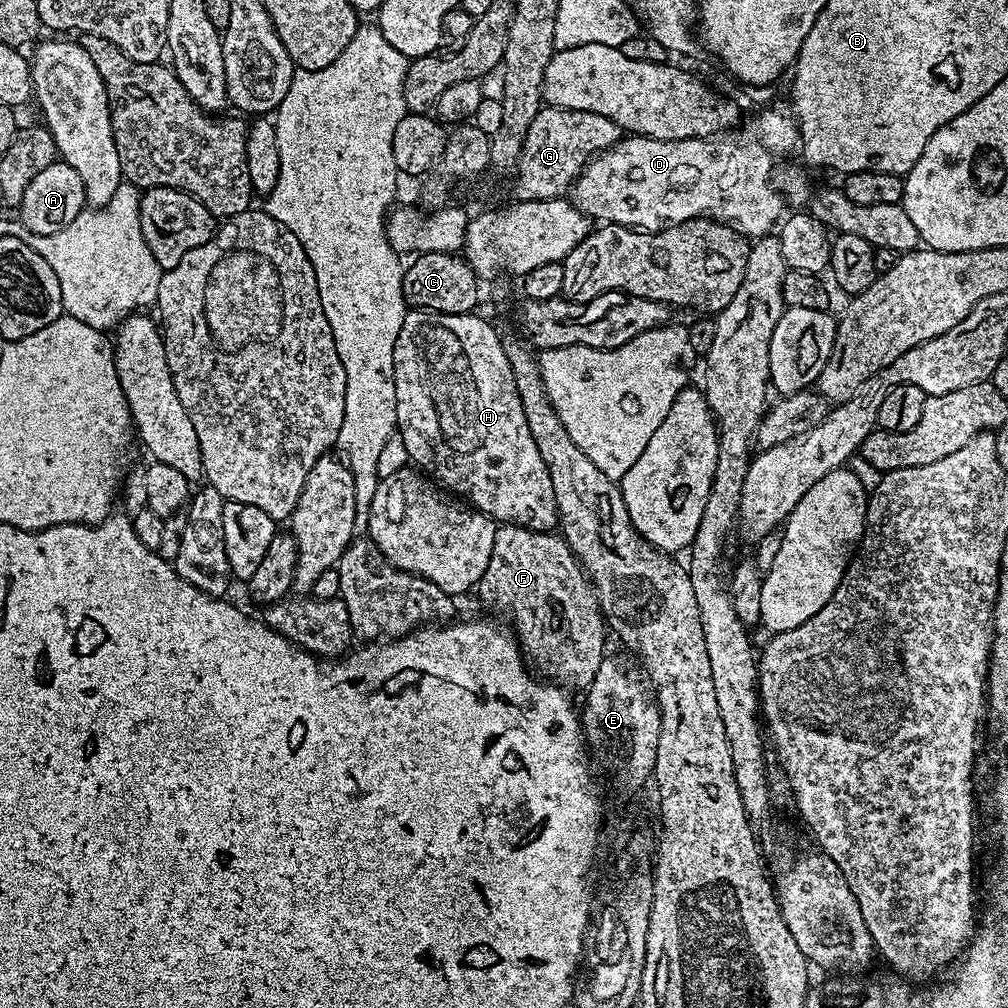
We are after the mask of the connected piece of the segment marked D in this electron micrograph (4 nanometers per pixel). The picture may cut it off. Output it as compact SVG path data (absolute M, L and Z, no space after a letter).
M787 107L784 108L764 108L753 120L745 119L735 130L719 136L655 140L652 136L625 135L613 148L593 156L581 170L570 189L572 205L593 221L620 224L633 230L659 230L670 224L692 220L695 216L706 216L729 224L749 238L769 235L785 215L786 201L774 183L772 152L768 148L781 148L788 152L798 144L796 117Z

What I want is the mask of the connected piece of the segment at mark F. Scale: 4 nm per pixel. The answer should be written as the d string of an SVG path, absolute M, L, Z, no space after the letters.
M499 525L494 536L494 550L490 554L490 566L486 566L486 574L482 574L479 592L486 603L497 604L508 611L512 619L510 628L520 645L521 653L541 677L551 678L564 686L573 684L579 690L587 689L594 674L598 674L598 666L602 666L606 659L606 621L600 613L600 597L596 595L591 580L559 533L538 532L527 525Z

